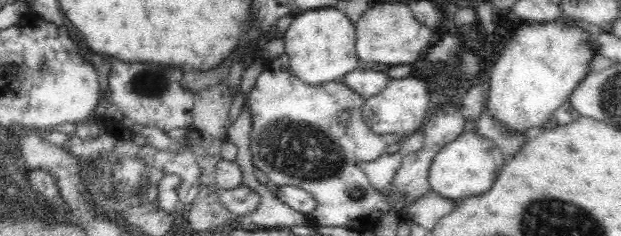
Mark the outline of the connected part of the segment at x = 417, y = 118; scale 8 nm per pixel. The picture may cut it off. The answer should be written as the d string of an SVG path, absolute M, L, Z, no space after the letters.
M398 78L390 79L388 86L365 99L362 109L363 117L371 131L376 134L398 134L408 138L414 131L421 129L427 120L428 104L430 95L426 83L418 78Z

